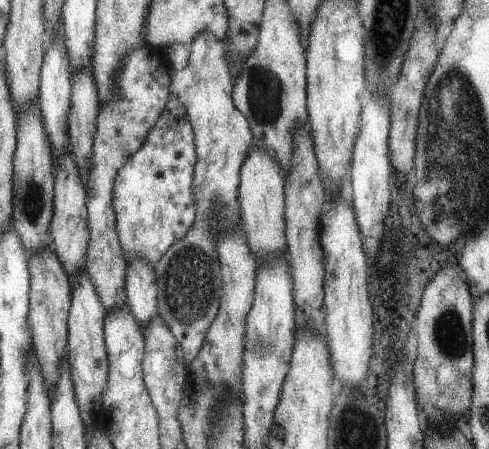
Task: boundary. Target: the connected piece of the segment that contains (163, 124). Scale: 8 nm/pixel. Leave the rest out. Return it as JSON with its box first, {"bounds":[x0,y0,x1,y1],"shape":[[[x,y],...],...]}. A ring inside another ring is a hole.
{"bounds":[113,97,197,265],"shape":[[[168,97],[141,148],[119,168],[113,180],[113,211],[125,261],[145,258],[155,265],[167,248],[195,222],[193,168],[197,162],[193,130],[181,100]]]}

